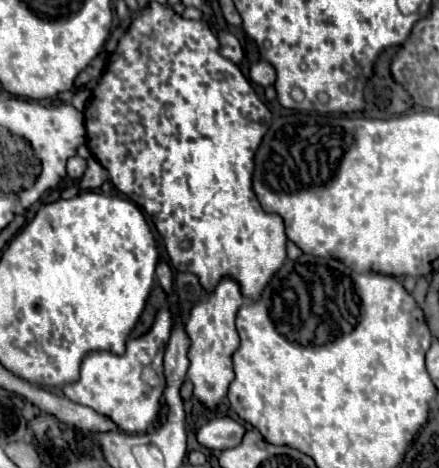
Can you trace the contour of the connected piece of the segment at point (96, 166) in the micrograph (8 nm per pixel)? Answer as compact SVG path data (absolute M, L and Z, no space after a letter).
M89 158L87 164L89 164L89 168L83 174L83 178L79 180L79 188L81 190L97 190L107 180L107 172L101 168L101 164L95 158Z

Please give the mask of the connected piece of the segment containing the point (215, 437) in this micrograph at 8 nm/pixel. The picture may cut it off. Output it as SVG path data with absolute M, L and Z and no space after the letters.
M229 416L213 418L197 432L199 444L203 444L209 450L235 448L239 446L239 440L243 440L243 436L245 436L245 428L239 422L231 420Z

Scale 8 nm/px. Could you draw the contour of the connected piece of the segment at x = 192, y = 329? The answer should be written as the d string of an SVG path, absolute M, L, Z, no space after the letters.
M225 276L211 296L205 302L195 304L195 308L189 314L189 320L185 324L185 332L191 340L189 346L189 372L187 378L193 382L193 394L199 398L205 406L215 406L225 394L235 378L233 366L231 366L231 356L239 348L239 334L235 330L235 316L243 304L241 288L239 284L231 278Z

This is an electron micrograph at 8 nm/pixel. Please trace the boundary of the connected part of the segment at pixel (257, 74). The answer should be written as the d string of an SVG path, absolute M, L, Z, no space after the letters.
M261 60L261 62L255 62L255 64L251 66L249 76L251 76L251 80L253 80L255 84L259 84L259 86L263 86L263 88L271 86L271 84L277 80L275 68L273 68L271 64L263 62L263 60Z

